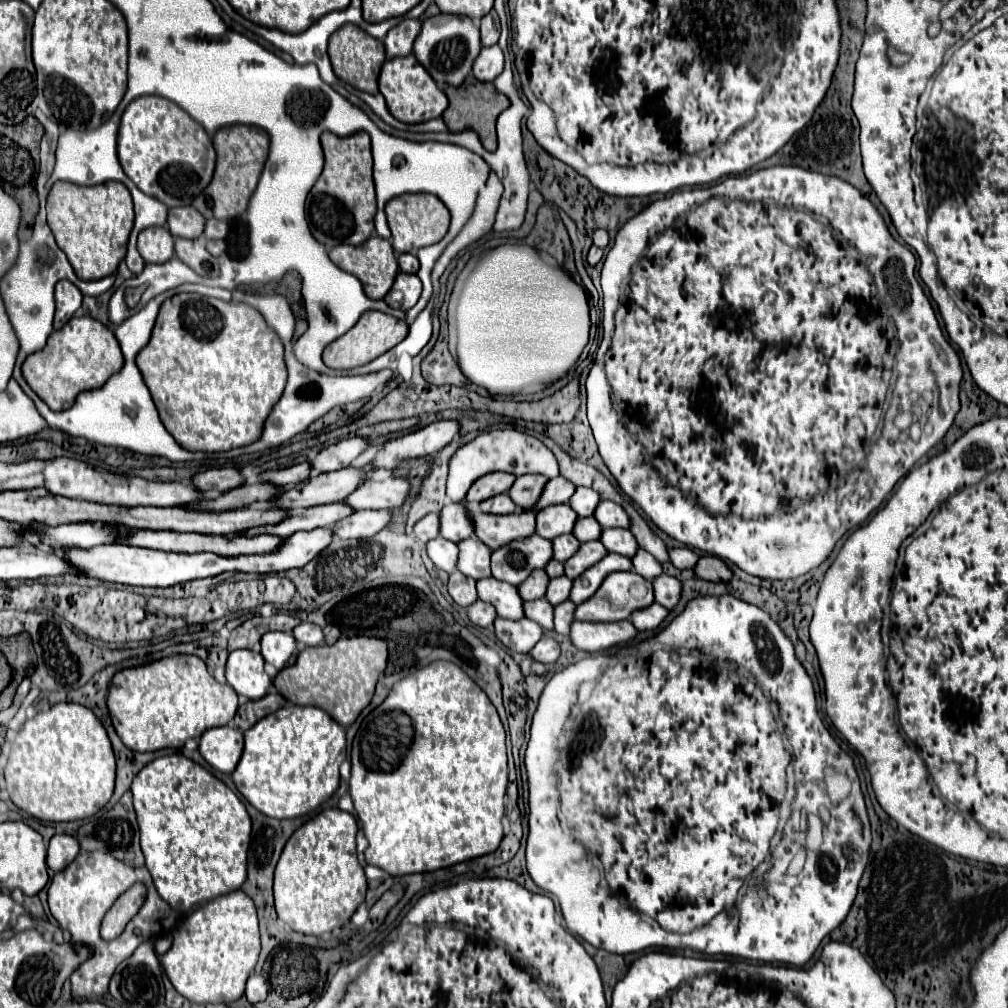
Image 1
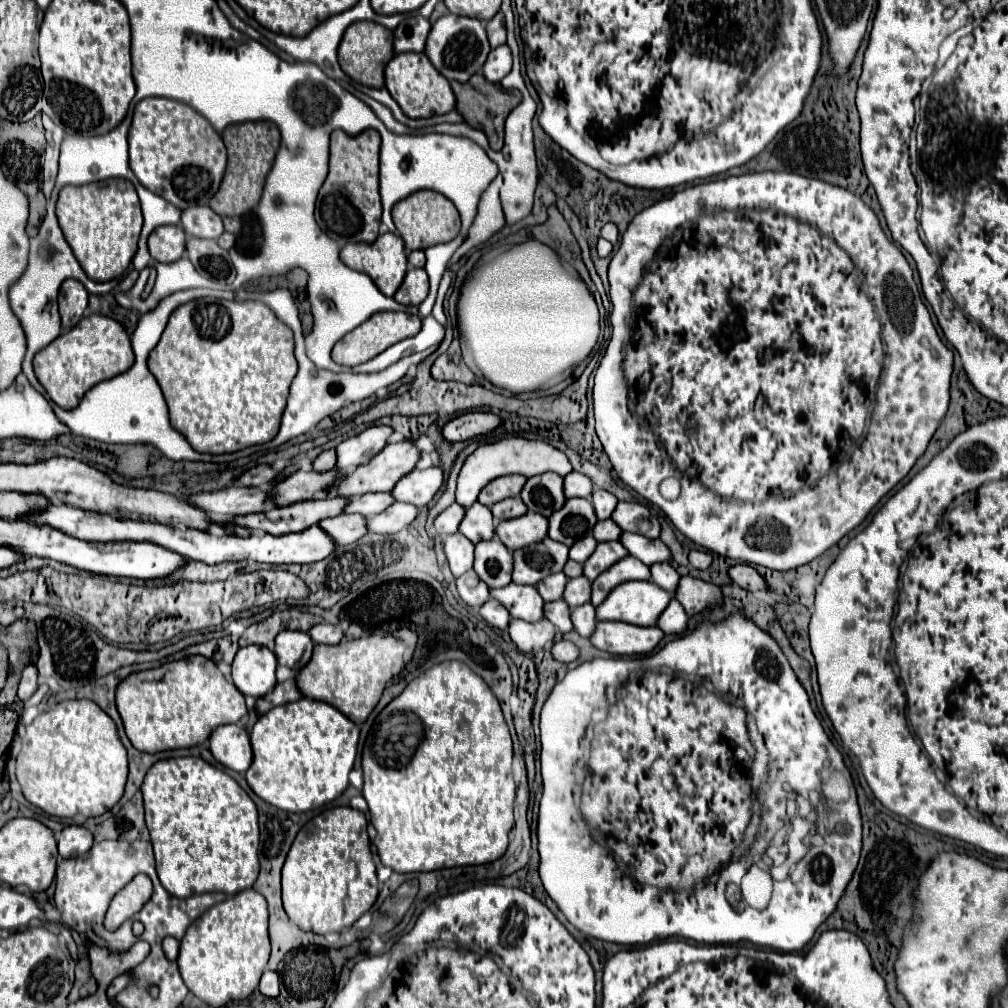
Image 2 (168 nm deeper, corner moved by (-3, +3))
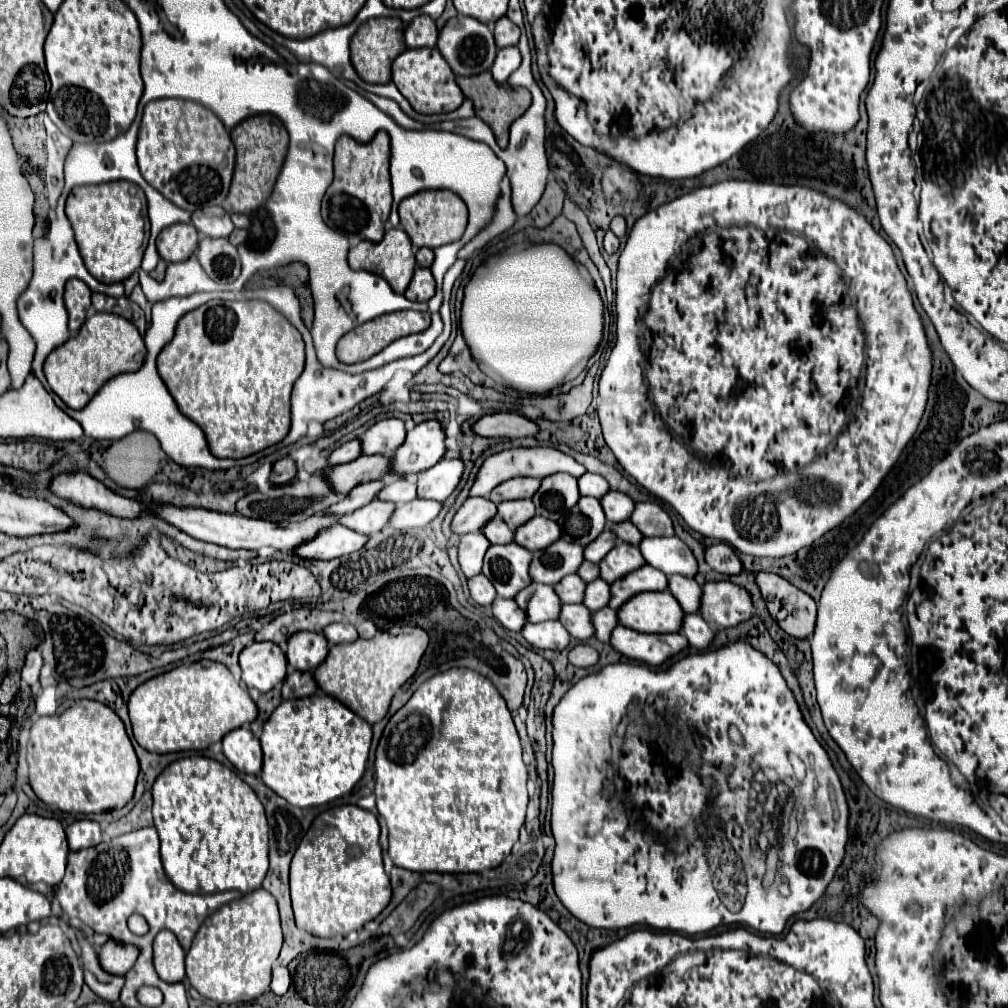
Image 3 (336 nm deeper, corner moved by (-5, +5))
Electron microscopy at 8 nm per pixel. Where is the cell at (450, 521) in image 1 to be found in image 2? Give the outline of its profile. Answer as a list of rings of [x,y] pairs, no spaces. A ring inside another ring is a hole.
[[[475,502],[471,508],[467,508],[467,514],[459,526],[459,532],[467,536],[473,544],[481,540],[491,540],[495,536],[495,522],[493,522],[491,510]]]

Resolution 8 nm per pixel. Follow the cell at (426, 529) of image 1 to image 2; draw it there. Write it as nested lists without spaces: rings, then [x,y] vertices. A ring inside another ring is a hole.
[[[455,502],[453,506],[449,506],[445,512],[441,512],[435,518],[435,530],[439,534],[455,534],[459,530],[461,520],[463,520],[463,512],[465,512],[465,508]]]

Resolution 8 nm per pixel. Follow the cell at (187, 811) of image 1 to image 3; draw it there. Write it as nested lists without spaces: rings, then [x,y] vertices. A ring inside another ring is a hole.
[[[189,756],[171,762],[155,780],[153,788],[153,820],[161,840],[161,858],[167,878],[183,892],[225,892],[257,890],[269,868],[269,838],[263,804],[255,792],[227,766],[205,758]]]

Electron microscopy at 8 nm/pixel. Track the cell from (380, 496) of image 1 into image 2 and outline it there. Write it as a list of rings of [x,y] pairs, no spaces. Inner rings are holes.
[[[431,466],[425,470],[413,470],[407,476],[403,476],[391,494],[399,502],[409,502],[419,508],[427,506],[433,496],[439,492],[443,486],[443,468],[441,466]]]

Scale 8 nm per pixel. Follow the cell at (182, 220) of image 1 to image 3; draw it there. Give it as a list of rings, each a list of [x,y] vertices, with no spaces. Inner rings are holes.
[[[195,210],[191,214],[191,224],[197,228],[197,232],[201,236],[209,236],[209,238],[225,238],[233,232],[233,224],[231,224],[229,214],[207,216],[201,210]]]

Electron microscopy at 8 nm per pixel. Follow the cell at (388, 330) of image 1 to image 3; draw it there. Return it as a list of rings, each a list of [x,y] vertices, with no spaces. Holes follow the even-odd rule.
[[[391,312],[391,314],[383,314],[383,316],[377,316],[357,328],[353,328],[351,332],[347,332],[339,344],[337,344],[337,358],[343,362],[343,364],[355,364],[355,362],[363,362],[371,356],[375,356],[377,352],[381,352],[385,346],[389,346],[393,340],[397,338],[403,338],[403,336],[409,336],[409,334],[415,334],[415,332],[423,332],[427,326],[431,324],[431,316],[427,312],[427,316],[423,316],[421,312]]]

